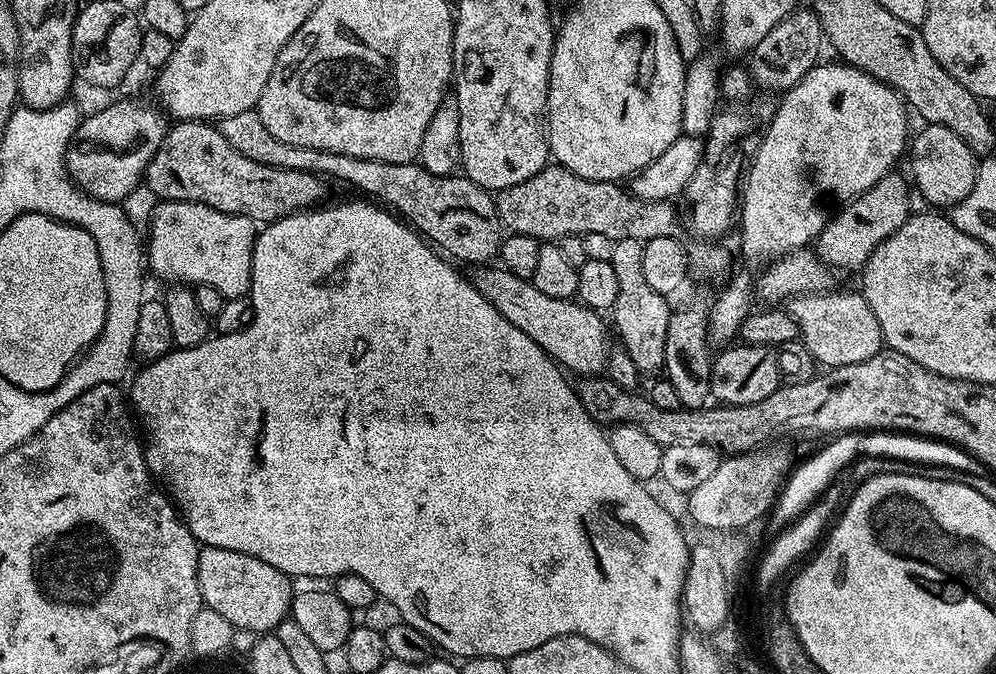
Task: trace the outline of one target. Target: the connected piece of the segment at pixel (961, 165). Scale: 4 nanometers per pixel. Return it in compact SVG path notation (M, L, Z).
M924 124L921 132L911 137L910 156L912 152L911 183L915 191L922 194L925 205L936 210L951 210L970 190L974 190L978 157L954 134L954 130L946 130L946 126Z

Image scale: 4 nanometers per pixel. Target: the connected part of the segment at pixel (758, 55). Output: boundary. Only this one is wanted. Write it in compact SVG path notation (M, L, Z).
M797 7L782 22L778 22L774 30L770 30L770 34L758 42L758 46L750 49L746 71L757 89L769 88L777 94L783 93L795 86L811 68L816 67L821 59L820 44L822 45L820 19L811 7Z

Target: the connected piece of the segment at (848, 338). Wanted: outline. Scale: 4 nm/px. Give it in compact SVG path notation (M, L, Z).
M836 291L804 294L786 304L786 311L796 319L799 339L815 363L824 364L825 369L866 362L866 358L874 358L874 354L885 347L882 326L878 326L878 318L874 318L874 310L870 310L870 302L866 302L863 291Z

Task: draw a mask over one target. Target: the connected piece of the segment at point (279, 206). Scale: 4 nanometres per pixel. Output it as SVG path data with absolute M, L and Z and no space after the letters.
M181 120L169 127L162 146L158 146L148 164L146 183L161 201L189 200L257 222L280 220L291 212L319 205L325 199L325 181L315 172L282 170L254 162L254 158L238 154L215 123L203 120Z

